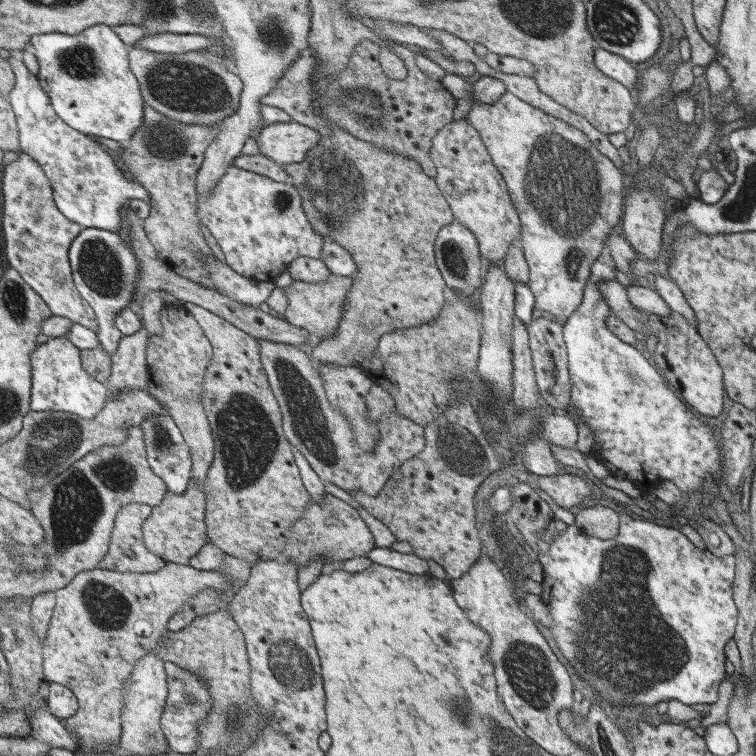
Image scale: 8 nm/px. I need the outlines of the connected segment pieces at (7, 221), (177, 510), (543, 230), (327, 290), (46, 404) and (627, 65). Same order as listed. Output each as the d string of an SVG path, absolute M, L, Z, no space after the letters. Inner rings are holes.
M19 150L16 161L6 165L4 183L2 186L3 216L2 229L4 232L5 249L3 259L7 266L17 269L17 272L45 299L45 302L57 316L70 318L74 323L82 324L97 332L100 328L98 316L87 295L78 288L74 281L74 272L70 263L70 250L73 241L84 229L82 224L69 220L57 207L54 199L52 181L46 175L44 168L29 153Z
M187 488L179 494L173 491L167 491L164 495L163 502L153 507L153 516L145 521L144 524L144 541L147 548L161 556L164 562L188 565L187 561L191 558L191 554L195 554L205 542L205 524L203 524L203 512L199 514L187 514L187 506L189 506L189 498L187 498Z
M446 73L441 84L445 84L445 88L449 88L449 92L453 92L457 99L471 98L471 110L465 119L484 138L511 194L512 204L519 212L521 225L518 243L528 266L527 286L535 297L535 308L554 321L563 323L581 304L592 264L601 254L605 240L613 236L613 228L621 224L630 185L625 184L625 175L628 173L601 155L589 136L581 132L581 128L571 127L560 119L544 114L507 91L495 103L479 104L472 98L473 81L468 82L464 77Z
M332 273L323 282L304 282L293 280L289 286L281 288L287 297L284 319L294 327L305 329L310 336L317 334L323 338L332 337L341 318L345 292L351 286L351 276L338 276L333 279Z
M67 336L49 338L32 355L32 410L70 412L86 419L95 418L108 402L109 388L87 371L82 351Z
M597 47L595 52L597 69L605 76L612 77L619 81L625 88L635 88L639 83L639 76L635 70L635 64L625 60L621 55L607 52L607 50Z

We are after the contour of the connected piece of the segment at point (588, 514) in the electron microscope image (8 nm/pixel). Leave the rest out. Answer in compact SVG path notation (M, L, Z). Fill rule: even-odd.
M591 505L574 515L574 525L589 536L609 540L618 535L618 513L601 505Z

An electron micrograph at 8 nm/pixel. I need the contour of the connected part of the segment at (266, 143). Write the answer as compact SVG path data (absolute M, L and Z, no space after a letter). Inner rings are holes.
M291 120L261 127L256 131L255 140L259 154L283 165L303 161L305 152L319 140L319 134L308 125Z

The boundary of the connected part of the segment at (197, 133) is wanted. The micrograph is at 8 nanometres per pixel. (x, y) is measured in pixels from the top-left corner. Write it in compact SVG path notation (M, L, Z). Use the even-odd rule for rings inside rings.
M149 104L144 110L143 126L131 142L122 146L123 150L119 153L134 179L149 191L149 216L143 220L149 242L158 258L175 274L197 285L215 289L202 261L204 254L212 256L212 252L199 230L202 224L196 216L196 175L203 162L204 152L217 137L219 124L212 127L183 124L155 112L149 108Z

